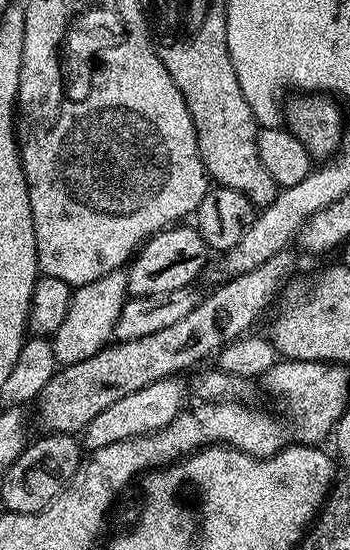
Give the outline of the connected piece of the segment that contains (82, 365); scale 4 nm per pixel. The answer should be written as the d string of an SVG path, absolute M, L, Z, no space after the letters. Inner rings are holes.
M291 249L278 251L265 265L228 278L228 283L221 284L212 295L205 295L189 317L181 317L181 321L169 325L169 329L149 333L149 337L114 342L85 361L60 366L49 385L41 389L33 407L44 427L42 430L57 435L82 432L89 421L93 421L101 409L109 409L113 401L121 401L121 397L129 397L129 393L137 393L137 389L145 389L145 385L153 385L153 381L182 376L182 371L198 368L198 363L211 354L212 358L225 341L243 338L254 328L251 326L262 317L263 310L279 290L294 277L294 254Z

